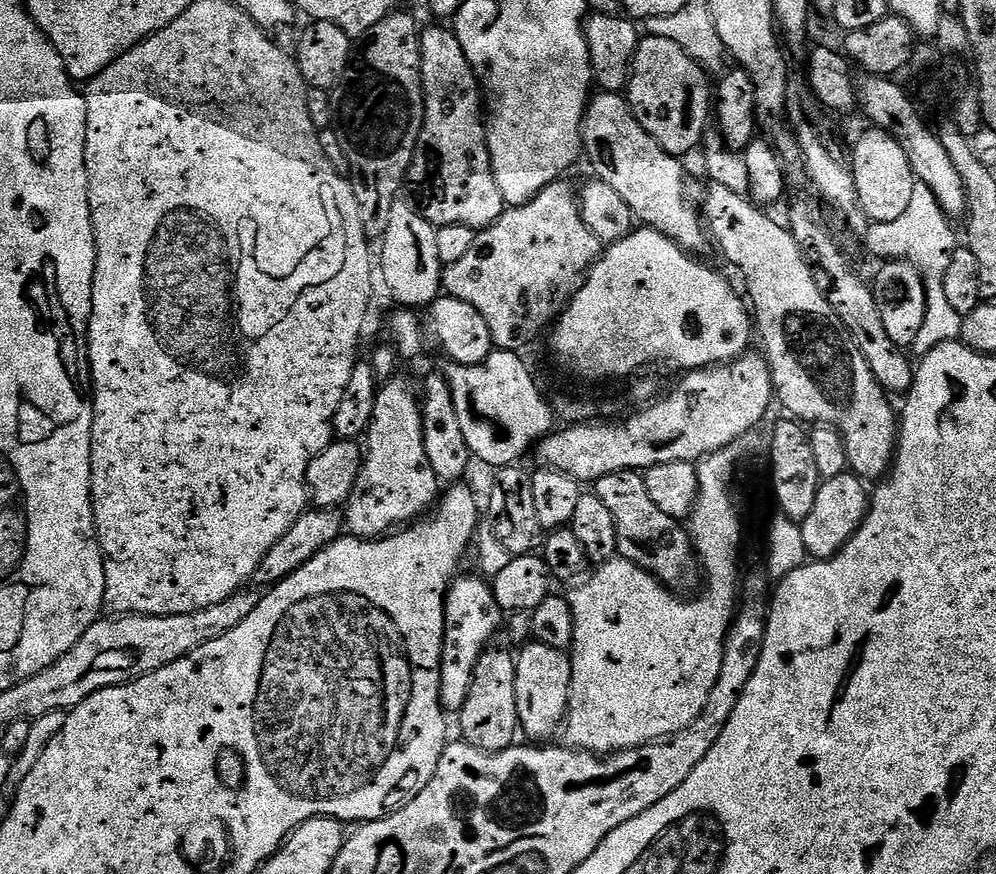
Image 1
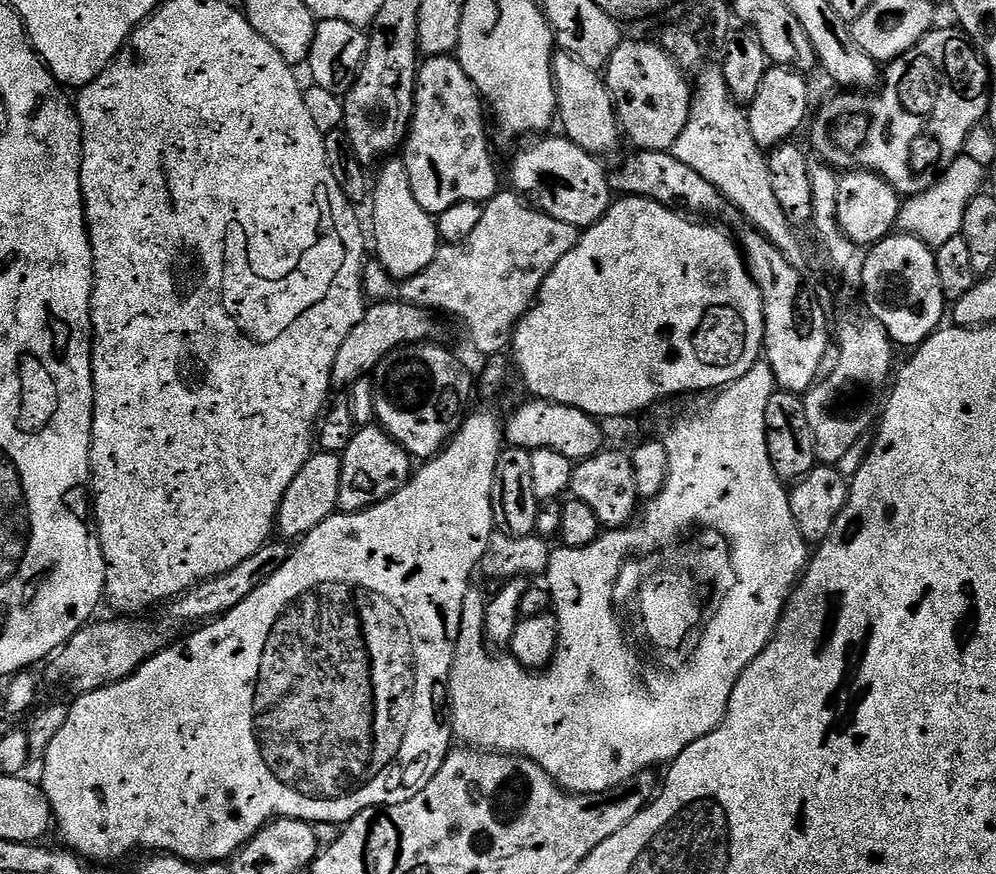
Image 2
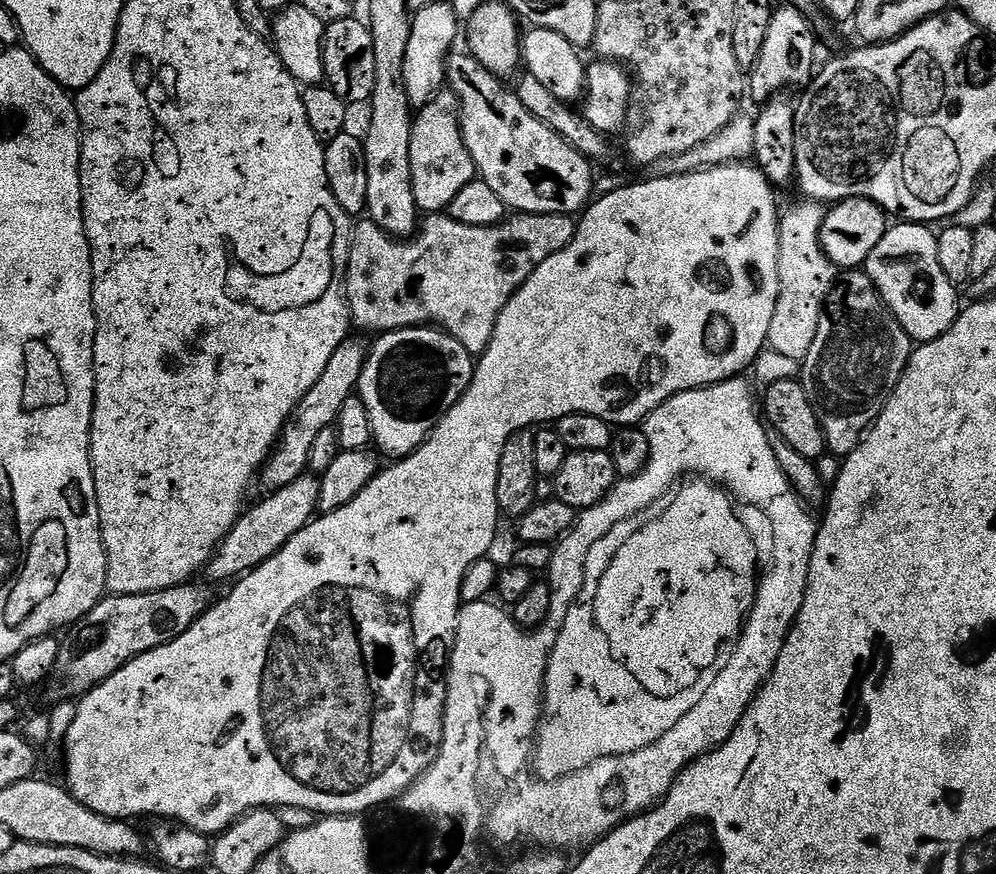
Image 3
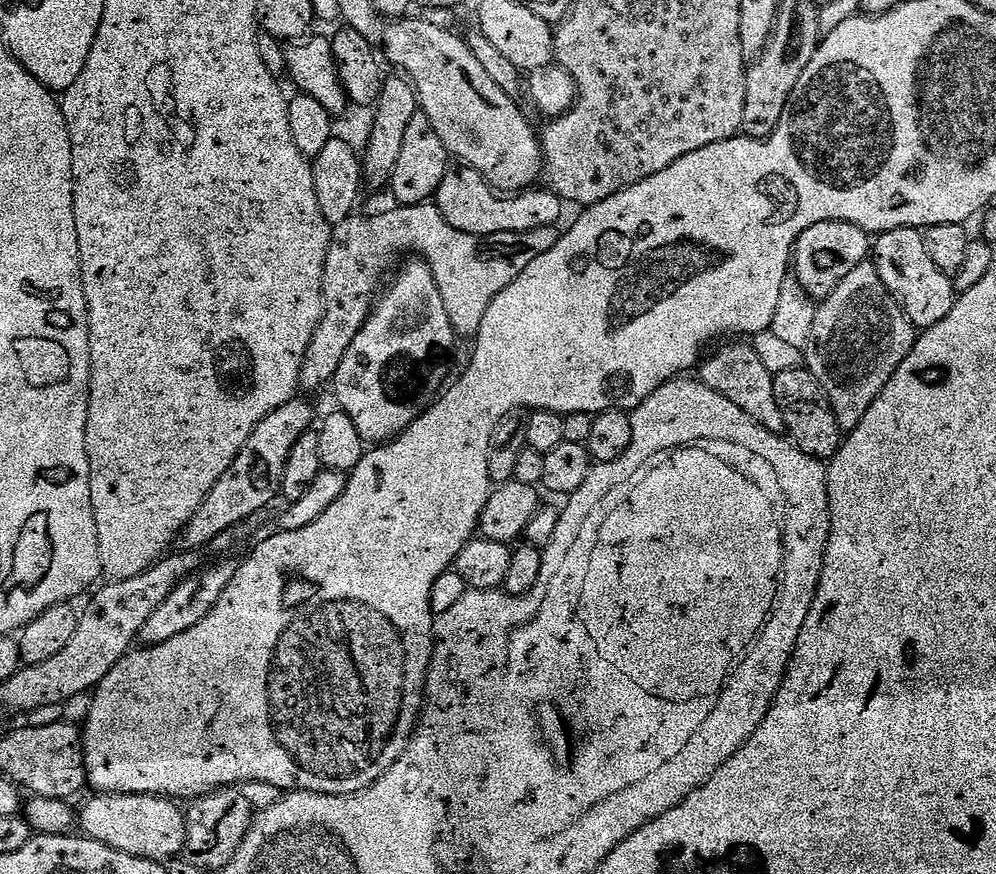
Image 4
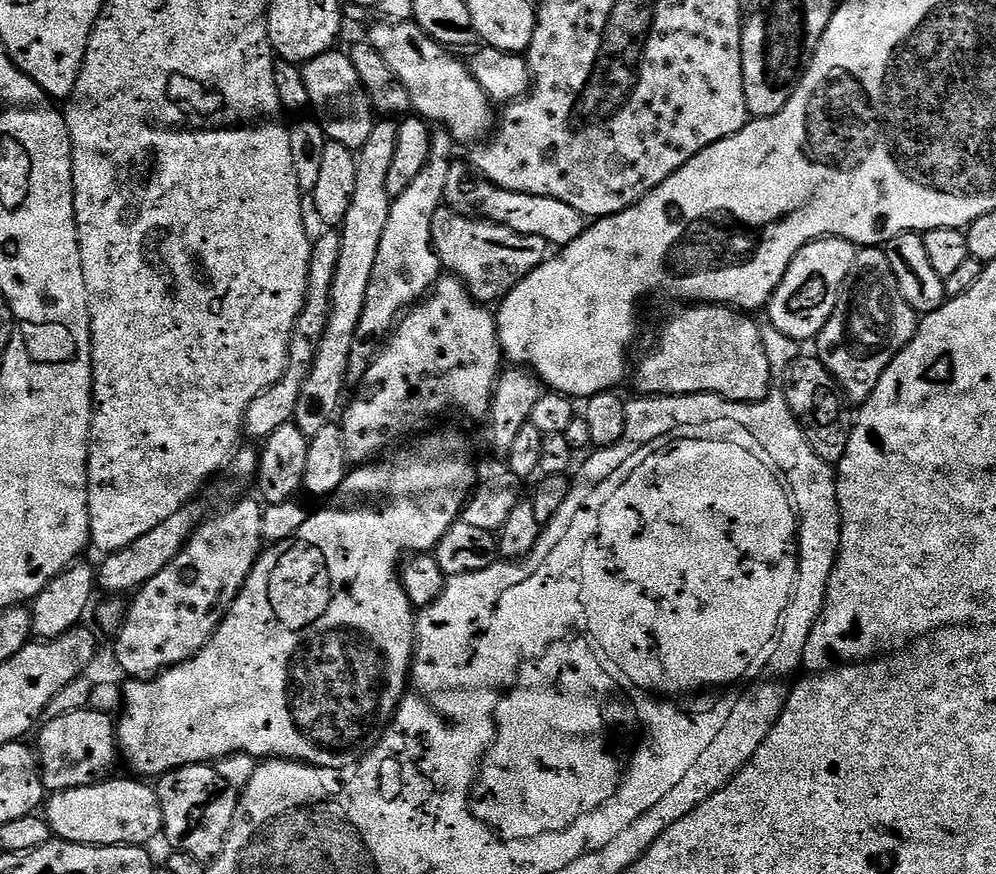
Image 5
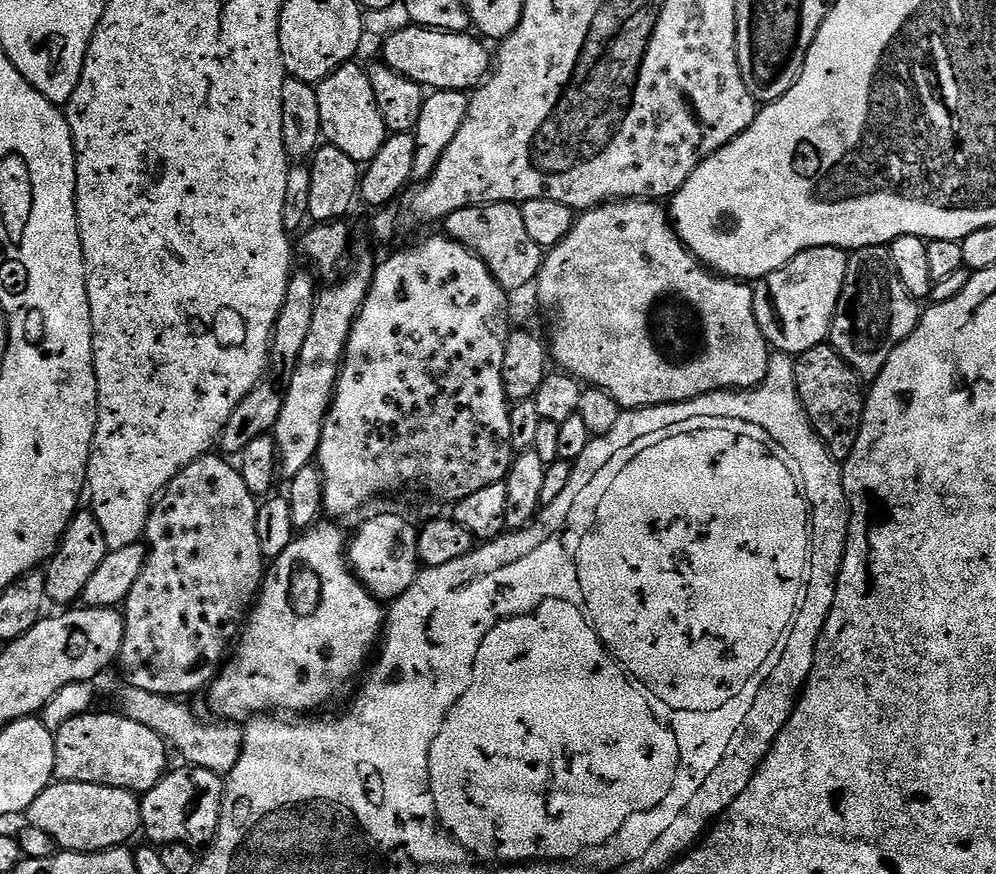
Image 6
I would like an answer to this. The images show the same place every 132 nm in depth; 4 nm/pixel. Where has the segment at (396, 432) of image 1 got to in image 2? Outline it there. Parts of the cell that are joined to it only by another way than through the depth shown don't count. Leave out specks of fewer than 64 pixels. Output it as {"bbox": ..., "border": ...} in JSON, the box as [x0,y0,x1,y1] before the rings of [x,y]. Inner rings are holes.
{"bbox":[338,426,414,514],"border":[[[379,426],[361,427],[350,446],[346,446],[340,465],[342,482],[338,508],[344,514],[362,512],[373,504],[380,504],[404,487],[414,472],[414,461],[406,449]]]}

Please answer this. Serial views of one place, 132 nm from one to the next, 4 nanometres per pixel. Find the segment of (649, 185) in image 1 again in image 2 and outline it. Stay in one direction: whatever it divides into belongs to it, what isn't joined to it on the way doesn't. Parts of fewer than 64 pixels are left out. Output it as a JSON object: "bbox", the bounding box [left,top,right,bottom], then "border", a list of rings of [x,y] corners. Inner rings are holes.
{"bbox":[552,50,622,154],"border":[[[563,50],[555,53],[552,77],[556,80],[556,111],[559,123],[564,123],[563,135],[593,154],[614,151],[622,141],[622,129],[616,119],[616,105],[612,103],[607,79],[597,69],[588,68],[586,62],[578,62],[578,58]]]}

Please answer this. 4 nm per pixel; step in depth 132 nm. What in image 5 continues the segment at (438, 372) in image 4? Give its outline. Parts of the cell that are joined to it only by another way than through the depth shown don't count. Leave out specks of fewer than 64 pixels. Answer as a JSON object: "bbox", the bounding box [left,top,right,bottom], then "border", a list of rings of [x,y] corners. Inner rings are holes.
{"bbox":[356,130,458,341],"border":[[[436,130],[430,142],[430,158],[422,168],[418,178],[402,190],[392,201],[390,218],[386,218],[386,230],[382,233],[382,243],[378,246],[378,258],[374,262],[374,274],[366,290],[366,306],[362,310],[360,325],[356,331],[361,341],[387,337],[394,325],[417,302],[425,299],[436,287],[442,275],[442,265],[436,247],[432,244],[432,219],[444,204],[446,178],[452,156],[458,149],[457,141],[449,132]]]}

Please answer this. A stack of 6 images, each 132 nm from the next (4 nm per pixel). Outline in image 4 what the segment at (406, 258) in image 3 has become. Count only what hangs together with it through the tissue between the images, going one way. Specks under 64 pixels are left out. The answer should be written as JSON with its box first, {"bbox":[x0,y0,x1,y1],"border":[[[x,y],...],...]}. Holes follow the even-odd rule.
{"bbox":[300,202,561,392],"border":[[[432,202],[392,206],[389,212],[372,217],[360,215],[354,214],[332,229],[332,245],[322,274],[324,313],[300,367],[303,391],[316,392],[336,376],[342,358],[346,358],[346,350],[350,350],[350,342],[354,342],[358,330],[362,330],[381,295],[384,271],[397,263],[396,256],[419,254],[428,263],[457,337],[475,338],[486,310],[490,310],[490,302],[494,302],[538,254],[546,254],[561,238],[556,228],[489,236],[466,234],[454,230]]]}

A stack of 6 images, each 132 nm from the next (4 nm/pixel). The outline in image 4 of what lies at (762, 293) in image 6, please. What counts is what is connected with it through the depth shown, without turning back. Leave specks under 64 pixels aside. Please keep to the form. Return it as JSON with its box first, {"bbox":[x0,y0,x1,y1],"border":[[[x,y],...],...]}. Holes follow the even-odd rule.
{"bbox":[794,220,870,301],"border":[[[841,220],[818,222],[810,226],[796,239],[794,249],[794,277],[801,284],[805,295],[813,301],[825,300],[831,294],[838,282],[854,270],[863,260],[870,256],[870,236],[858,226]]]}

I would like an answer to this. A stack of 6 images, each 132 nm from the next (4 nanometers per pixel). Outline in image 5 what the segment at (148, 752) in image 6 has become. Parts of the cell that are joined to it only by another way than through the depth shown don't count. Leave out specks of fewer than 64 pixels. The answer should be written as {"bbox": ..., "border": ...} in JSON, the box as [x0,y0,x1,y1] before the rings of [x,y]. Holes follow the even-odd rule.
{"bbox":[34,707,118,793],"border":[[[91,707],[74,710],[53,721],[43,722],[34,751],[40,762],[40,777],[49,793],[65,792],[101,784],[116,771],[118,741],[117,721],[111,715],[98,713]]]}

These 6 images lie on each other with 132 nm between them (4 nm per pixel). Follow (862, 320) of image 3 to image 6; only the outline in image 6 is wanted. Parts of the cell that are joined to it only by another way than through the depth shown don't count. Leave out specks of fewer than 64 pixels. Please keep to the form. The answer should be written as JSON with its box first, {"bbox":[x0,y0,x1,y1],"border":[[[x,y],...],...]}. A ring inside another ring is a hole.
{"bbox":[830,246,921,382],"border":[[[884,246],[858,248],[848,257],[846,282],[842,286],[842,294],[838,298],[836,313],[832,319],[830,343],[838,350],[843,360],[860,375],[861,381],[871,382],[882,370],[882,366],[886,366],[890,354],[894,354],[896,347],[916,329],[916,323],[919,322],[921,315],[921,305],[913,300],[906,286],[902,286],[898,278],[891,251]]]}

